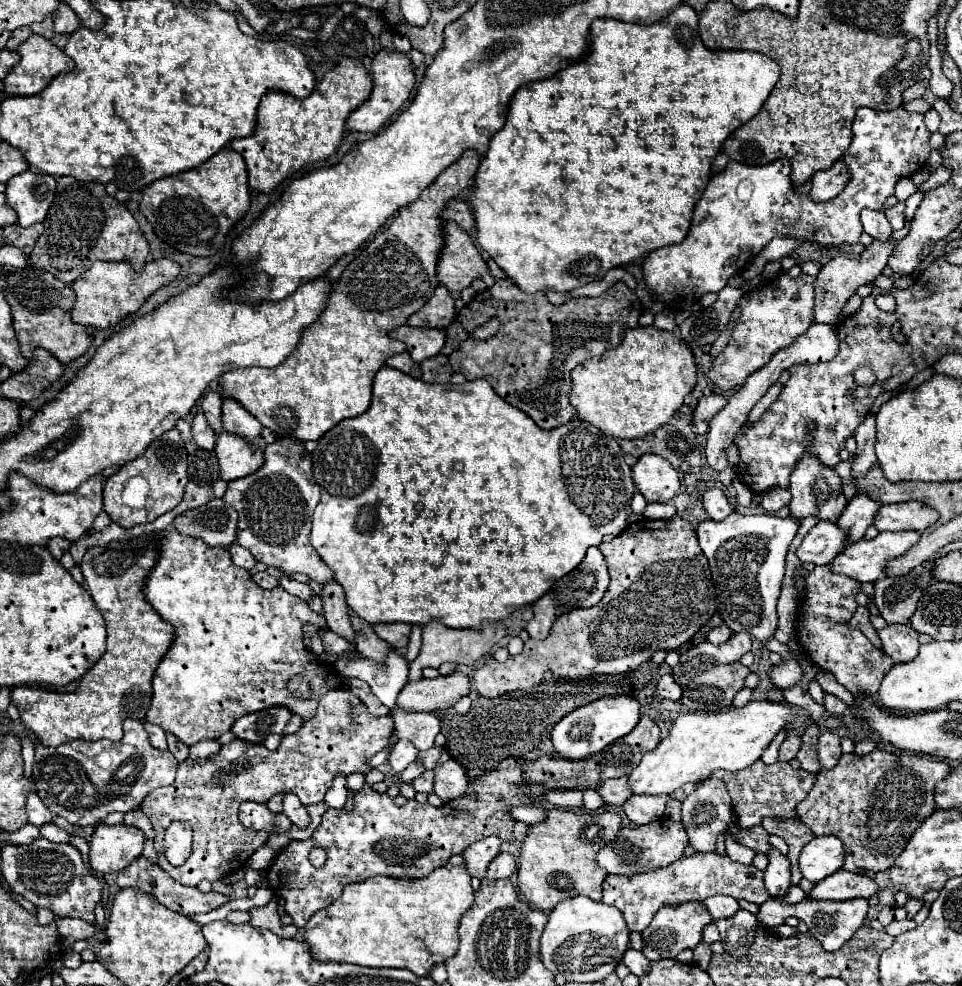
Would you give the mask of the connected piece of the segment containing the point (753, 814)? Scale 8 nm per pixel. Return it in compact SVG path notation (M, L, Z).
M757 760L749 768L737 770L737 772L717 770L713 772L713 778L721 780L727 786L727 792L731 796L731 804L735 810L737 826L745 830L755 824L761 824L763 818L797 820L797 804L809 794L809 788L815 784L817 774L801 768L793 770L787 762L775 762L767 766L765 762Z

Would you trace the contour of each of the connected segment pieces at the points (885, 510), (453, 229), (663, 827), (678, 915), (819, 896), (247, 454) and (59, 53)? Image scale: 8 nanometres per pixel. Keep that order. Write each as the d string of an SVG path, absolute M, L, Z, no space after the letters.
M899 502L881 506L873 526L879 532L897 532L897 530L919 530L923 532L937 522L937 512L921 502Z
M455 222L443 224L445 246L437 258L437 280L445 284L451 292L461 292L471 286L475 278L483 278L487 286L493 286L493 278L487 270L471 236L459 228Z
M663 818L649 822L649 824L627 824L619 830L617 838L611 840L609 844L605 844L599 852L597 852L597 864L601 868L605 868L609 874L637 874L637 872L651 872L655 868L663 868L669 866L671 862L679 860L683 856L683 850L687 846L687 836L683 830L681 822L673 822Z
M685 902L685 904L665 904L657 910L653 922L641 932L643 936L643 954L649 960L661 960L661 958L675 958L685 948L695 948L703 938L703 926L709 924L713 918L705 910L701 902Z
M837 870L835 874L817 882L813 890L807 894L807 898L809 900L851 900L851 898L869 898L871 894L877 894L877 884L873 878L857 872Z
M227 432L217 438L215 454L219 460L221 478L225 482L253 474L263 464L261 448L253 448L253 444L245 444L245 440L239 436L229 436Z
M31 34L17 48L17 52L21 60L3 80L7 96L37 94L49 84L51 78L61 72L71 72L71 68L75 68L75 62L61 48L39 34Z

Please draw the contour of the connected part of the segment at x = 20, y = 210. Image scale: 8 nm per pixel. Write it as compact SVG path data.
M25 170L7 182L7 202L17 212L17 224L27 228L43 222L55 198L55 178Z

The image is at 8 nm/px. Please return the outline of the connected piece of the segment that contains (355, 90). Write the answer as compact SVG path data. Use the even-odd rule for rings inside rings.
M339 56L337 64L323 76L307 98L295 98L285 92L267 92L259 104L257 128L251 136L237 138L231 148L245 158L249 186L259 192L271 192L281 180L295 174L307 162L329 158L341 144L345 120L371 92L371 76L359 58Z

